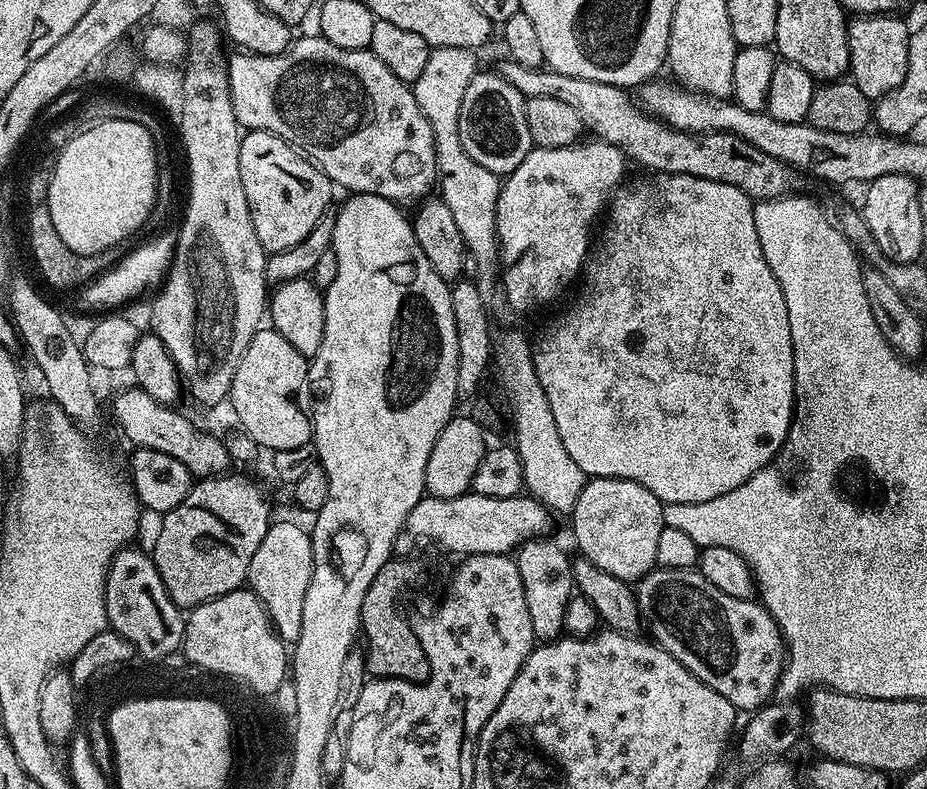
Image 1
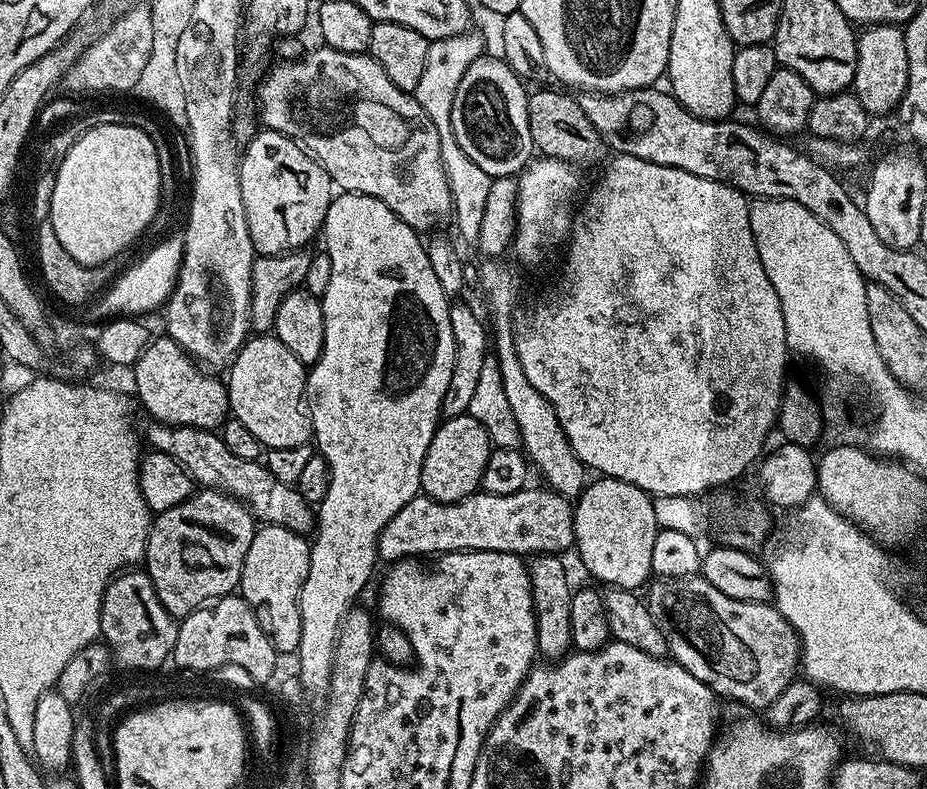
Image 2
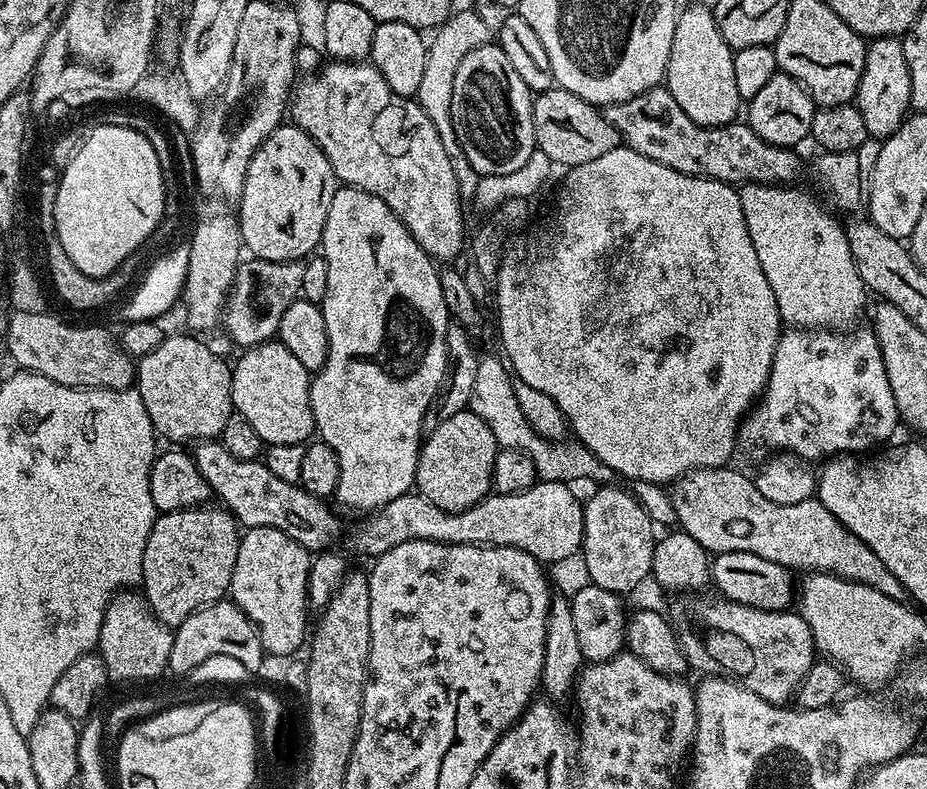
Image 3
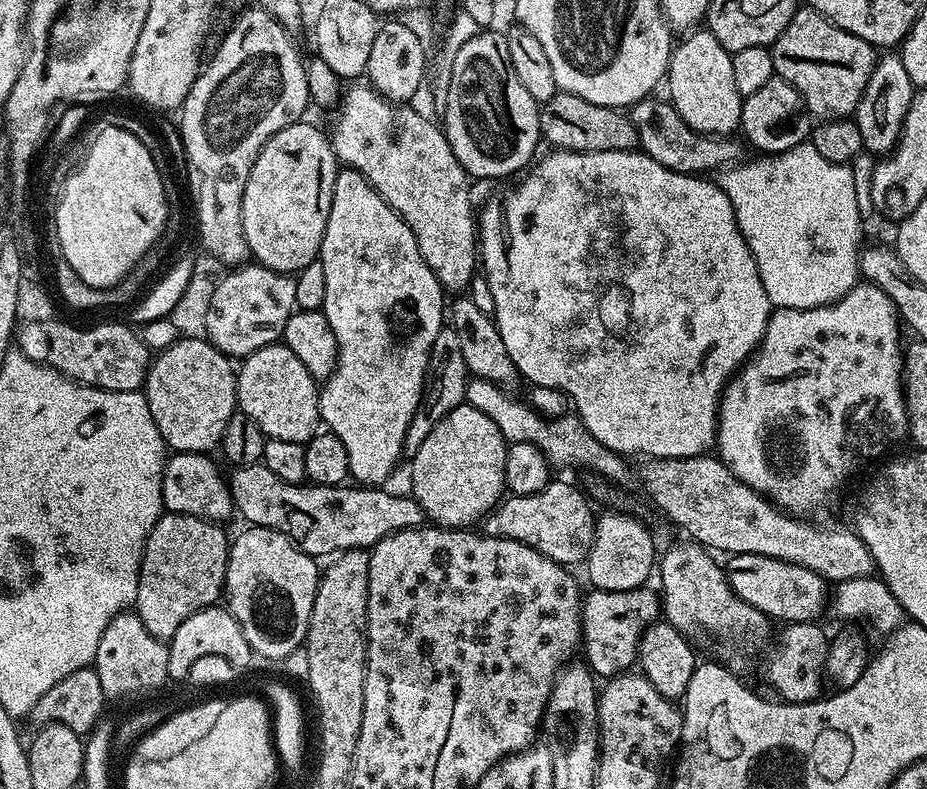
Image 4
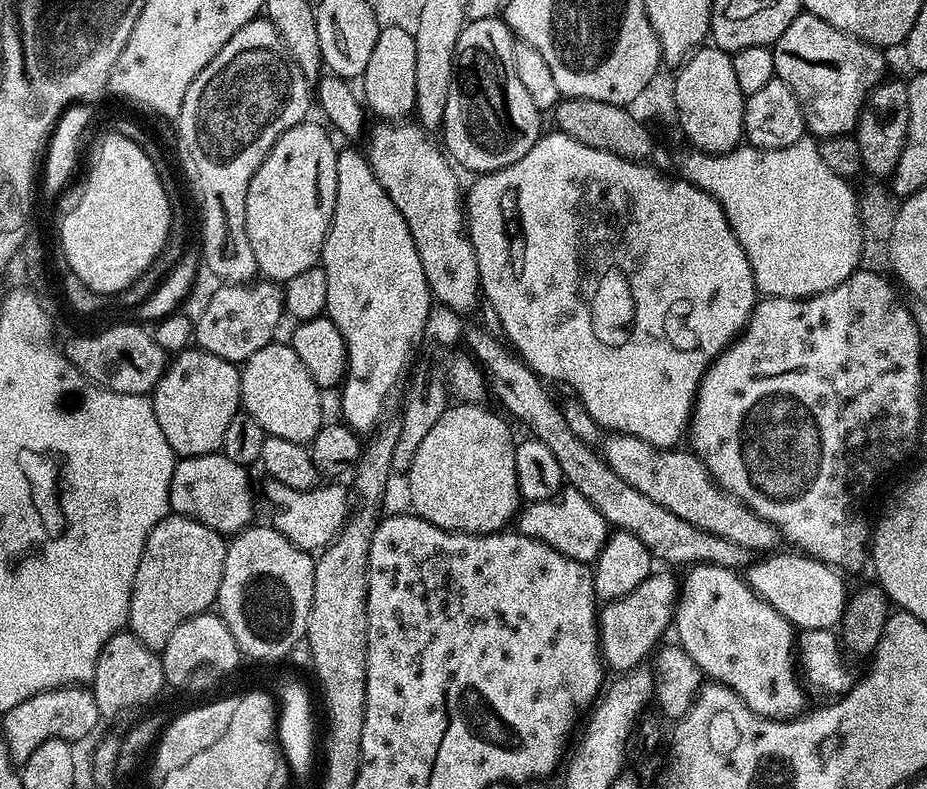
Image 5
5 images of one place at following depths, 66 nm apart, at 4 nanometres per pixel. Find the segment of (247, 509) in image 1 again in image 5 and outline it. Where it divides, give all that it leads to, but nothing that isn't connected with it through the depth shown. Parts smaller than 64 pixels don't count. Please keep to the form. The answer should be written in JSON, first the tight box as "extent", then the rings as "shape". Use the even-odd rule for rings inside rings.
{"extent":[127,516,227,650],"shape":[[[165,516],[146,538],[142,562],[138,562],[138,574],[134,574],[127,627],[146,647],[162,650],[182,622],[215,605],[227,553],[225,537],[210,526],[202,526],[189,516]]]}

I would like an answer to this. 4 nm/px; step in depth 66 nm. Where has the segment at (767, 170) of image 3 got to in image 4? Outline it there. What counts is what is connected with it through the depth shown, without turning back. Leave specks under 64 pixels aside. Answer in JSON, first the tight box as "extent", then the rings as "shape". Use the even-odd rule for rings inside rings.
{"extent":[630,98,745,174],"shape":[[[664,98],[656,99],[642,99],[630,108],[632,125],[635,126],[640,139],[639,147],[647,156],[654,158],[654,162],[662,162],[662,166],[675,172],[712,174],[712,171],[715,173],[725,166],[739,164],[745,159],[745,145],[739,139],[736,141],[732,136],[707,136],[695,132],[690,126],[686,126],[682,114],[678,114],[671,102]]]}

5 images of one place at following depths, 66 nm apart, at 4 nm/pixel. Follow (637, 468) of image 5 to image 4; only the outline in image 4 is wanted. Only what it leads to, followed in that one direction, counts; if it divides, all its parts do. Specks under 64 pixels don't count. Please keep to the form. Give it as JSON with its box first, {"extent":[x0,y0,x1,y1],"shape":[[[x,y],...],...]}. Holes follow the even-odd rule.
{"extent":[642,454,874,582],"shape":[[[705,454],[702,456],[691,456],[690,458],[670,458],[669,460],[654,460],[649,459],[648,464],[644,468],[644,476],[642,472],[642,484],[648,487],[648,496],[681,528],[684,532],[689,532],[691,539],[695,543],[709,549],[715,550],[717,553],[724,552],[723,554],[762,554],[770,558],[778,558],[782,562],[790,562],[794,566],[806,566],[810,570],[814,570],[814,574],[823,576],[825,581],[843,582],[845,580],[867,580],[873,575],[874,565],[872,562],[872,555],[866,546],[866,542],[862,542],[862,538],[851,527],[843,528],[840,524],[811,524],[811,519],[793,516],[776,507],[772,501],[765,499],[764,496],[757,494],[750,486],[746,486],[744,482],[739,480],[734,473],[732,473],[722,461],[715,455]]]}

